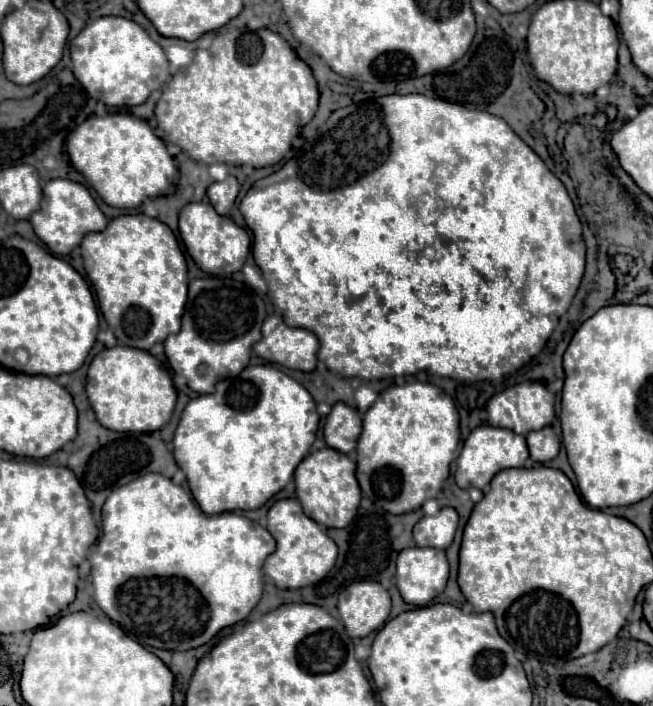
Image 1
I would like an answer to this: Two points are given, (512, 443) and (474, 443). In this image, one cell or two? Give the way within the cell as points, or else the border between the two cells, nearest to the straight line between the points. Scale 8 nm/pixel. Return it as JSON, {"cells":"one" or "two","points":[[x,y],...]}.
{"cells":"one","points":[[508,437],[491,432]]}

